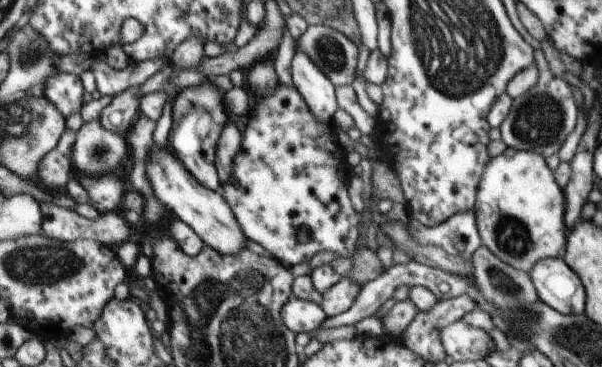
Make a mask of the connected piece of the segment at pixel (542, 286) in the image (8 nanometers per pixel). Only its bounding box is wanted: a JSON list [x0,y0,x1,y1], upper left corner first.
[529,258,586,315]

